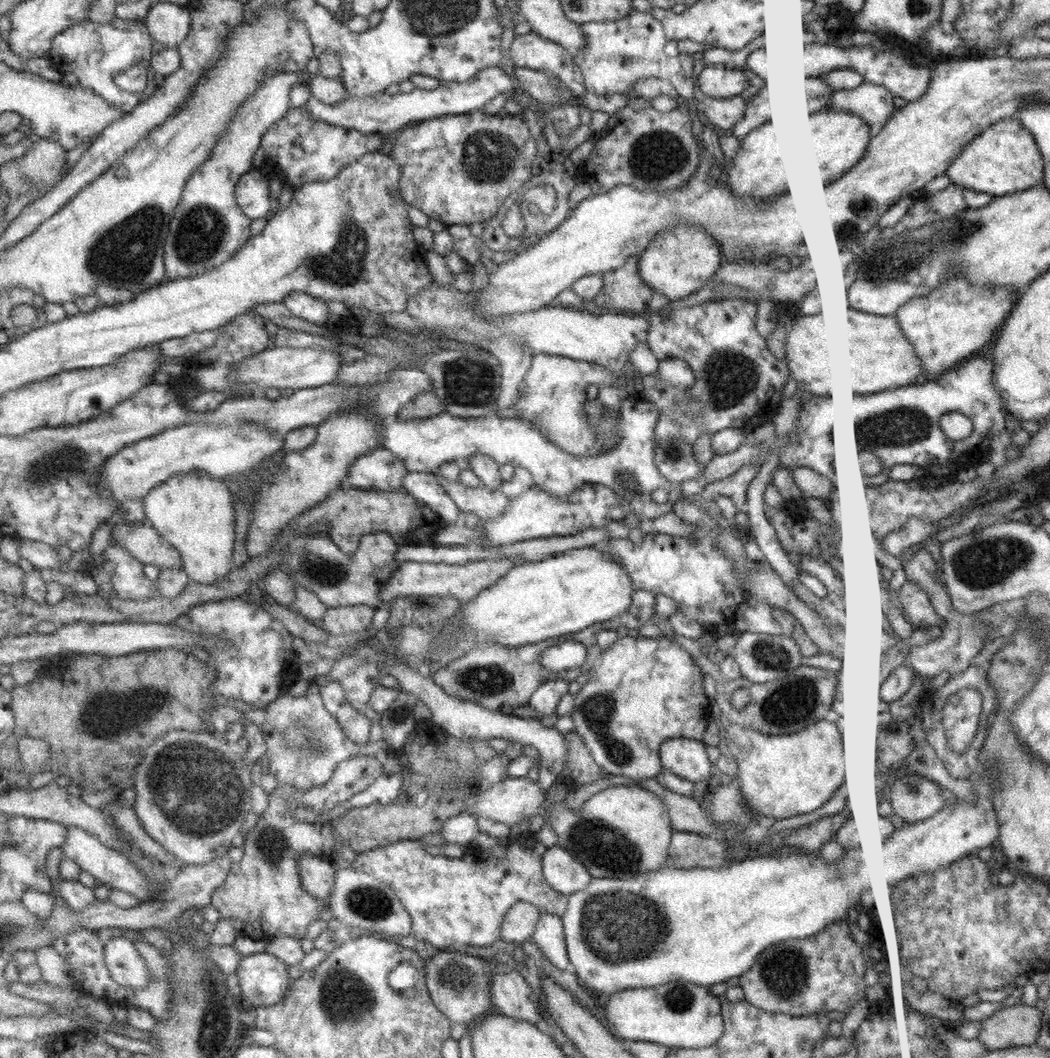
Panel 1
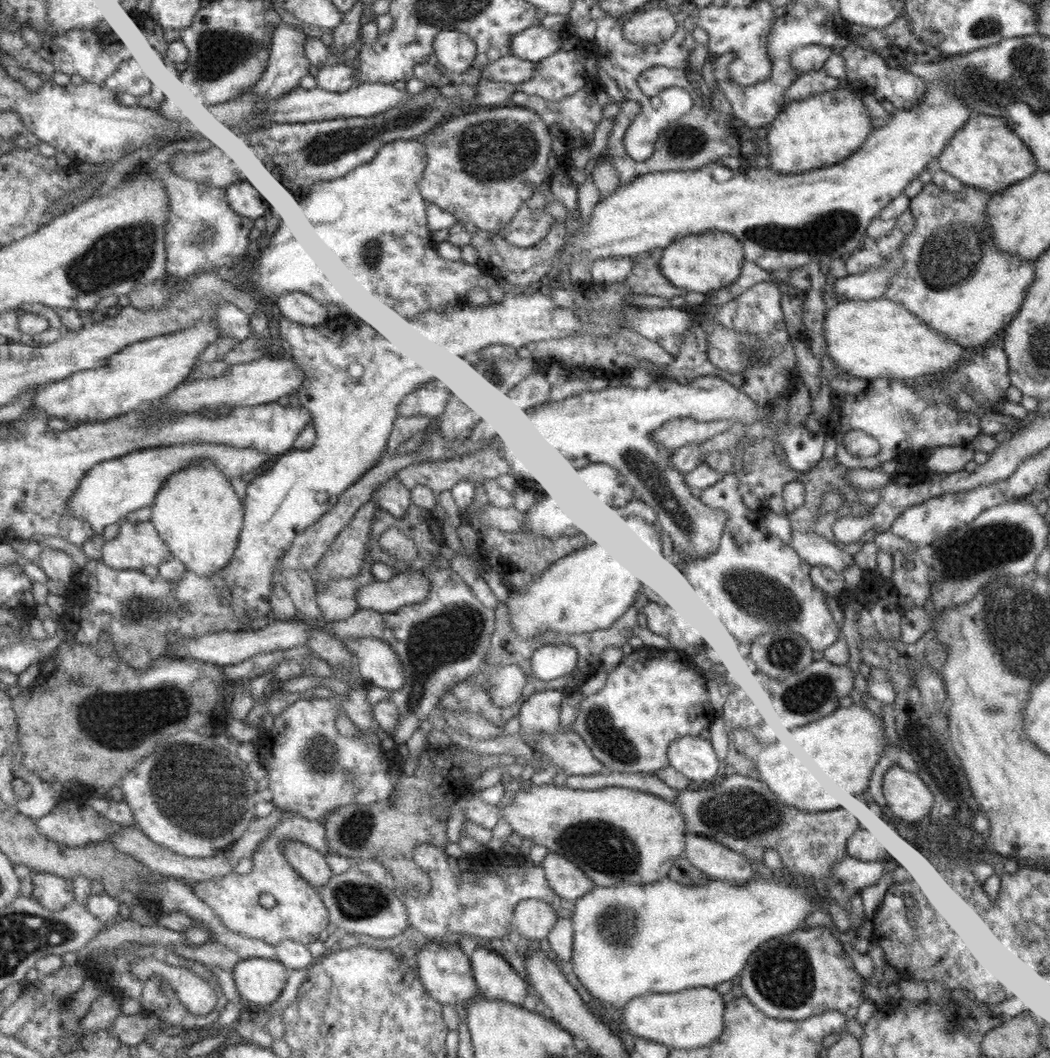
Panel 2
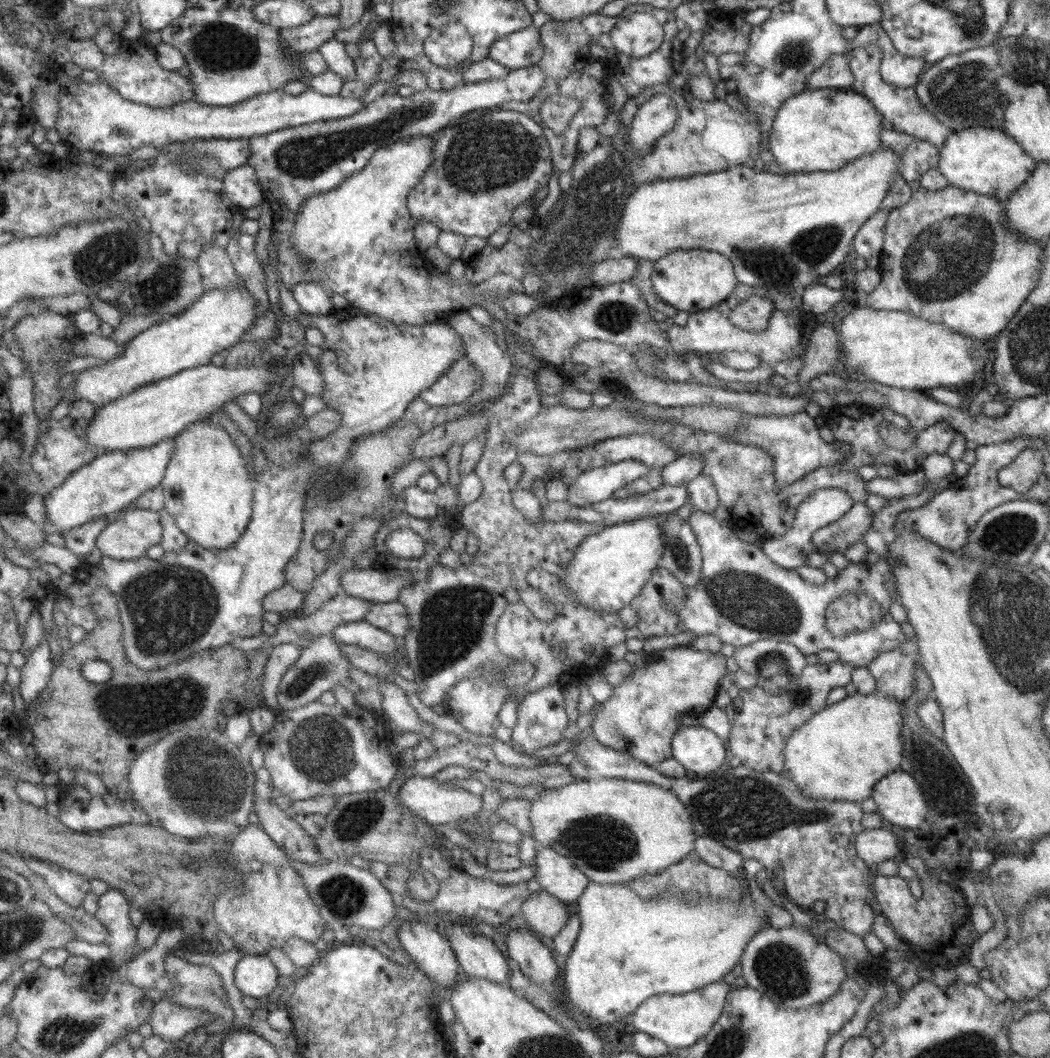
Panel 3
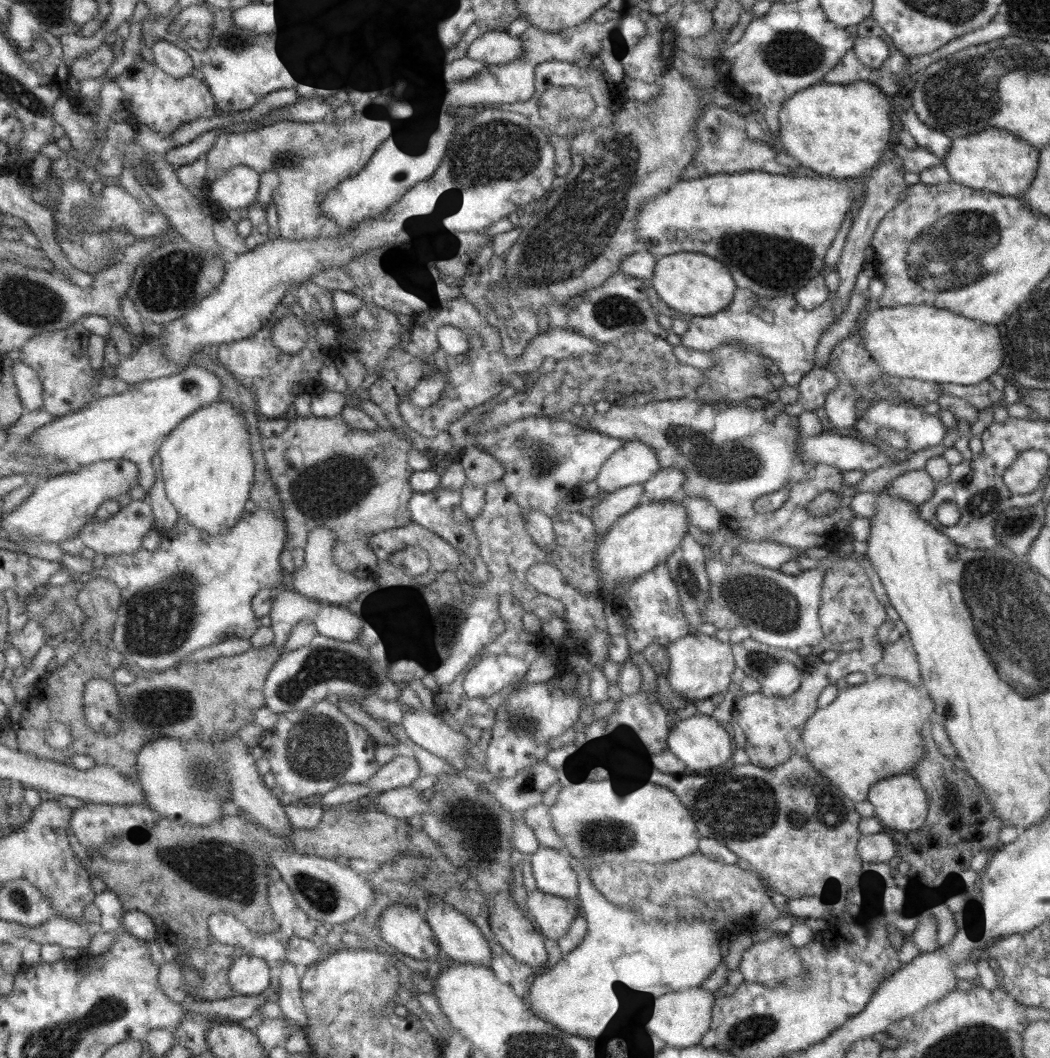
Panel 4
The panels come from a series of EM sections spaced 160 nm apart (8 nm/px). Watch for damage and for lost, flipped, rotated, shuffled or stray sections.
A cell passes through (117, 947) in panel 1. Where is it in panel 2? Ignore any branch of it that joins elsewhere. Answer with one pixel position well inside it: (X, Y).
(196, 993)

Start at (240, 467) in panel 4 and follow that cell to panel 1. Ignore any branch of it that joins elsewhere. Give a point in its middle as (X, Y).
(196, 514)

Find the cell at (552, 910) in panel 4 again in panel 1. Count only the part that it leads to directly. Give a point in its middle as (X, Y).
(518, 925)

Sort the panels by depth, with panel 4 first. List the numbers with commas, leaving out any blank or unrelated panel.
4, 3, 2, 1

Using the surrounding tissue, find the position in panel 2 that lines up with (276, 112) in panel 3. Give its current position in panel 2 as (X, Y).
(282, 107)

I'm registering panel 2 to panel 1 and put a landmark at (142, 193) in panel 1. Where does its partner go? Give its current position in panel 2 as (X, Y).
(145, 199)

